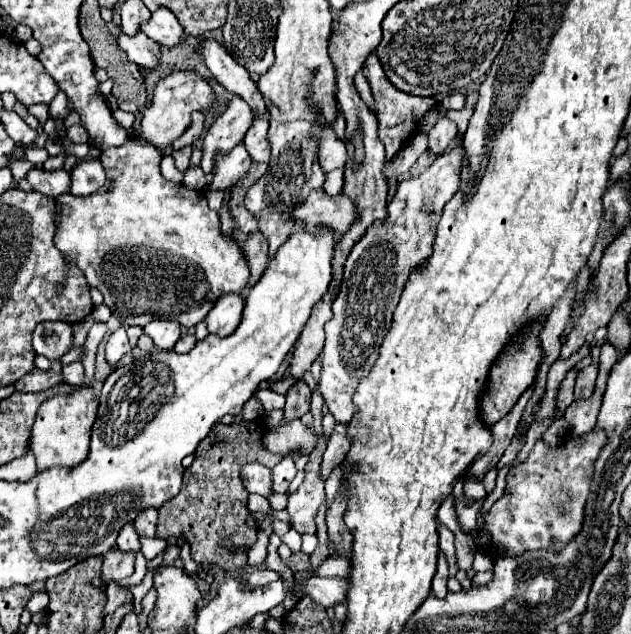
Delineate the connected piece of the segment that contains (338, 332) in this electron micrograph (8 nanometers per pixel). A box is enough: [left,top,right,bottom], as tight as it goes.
[319,144,463,424]

